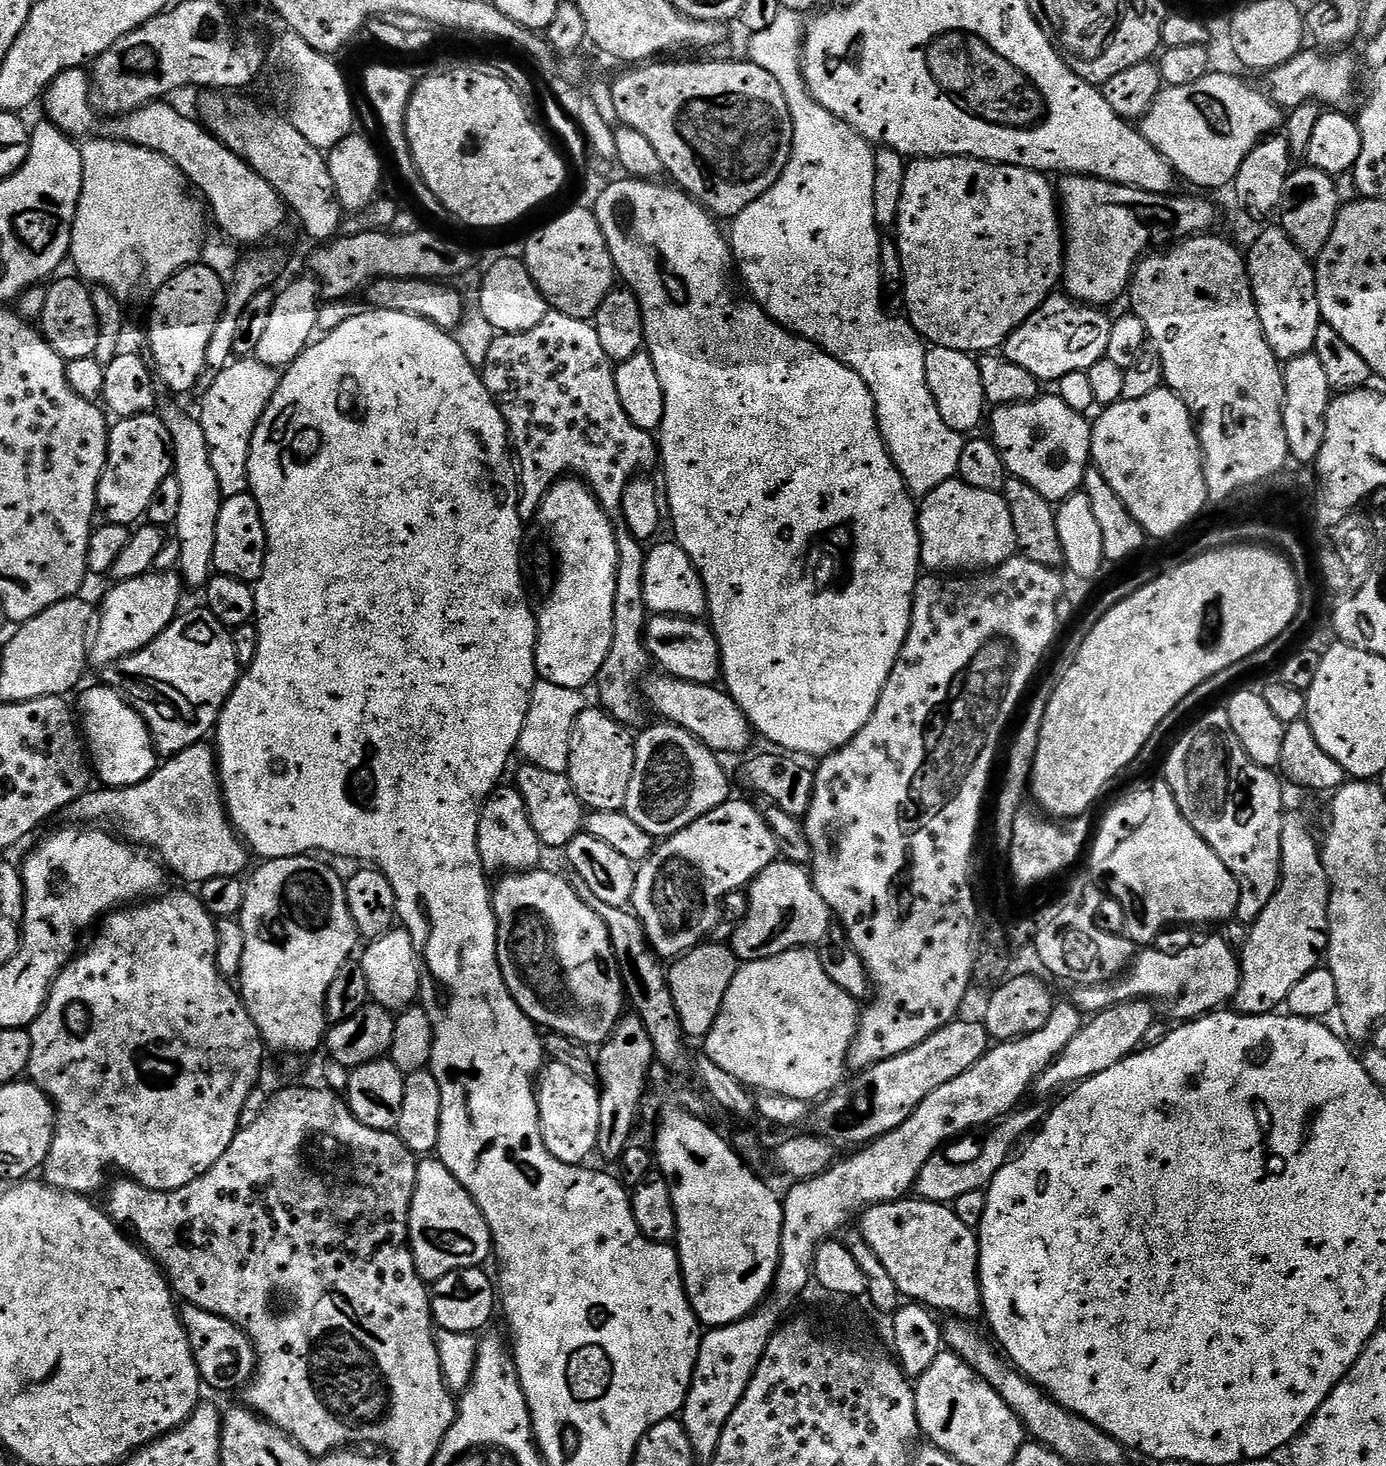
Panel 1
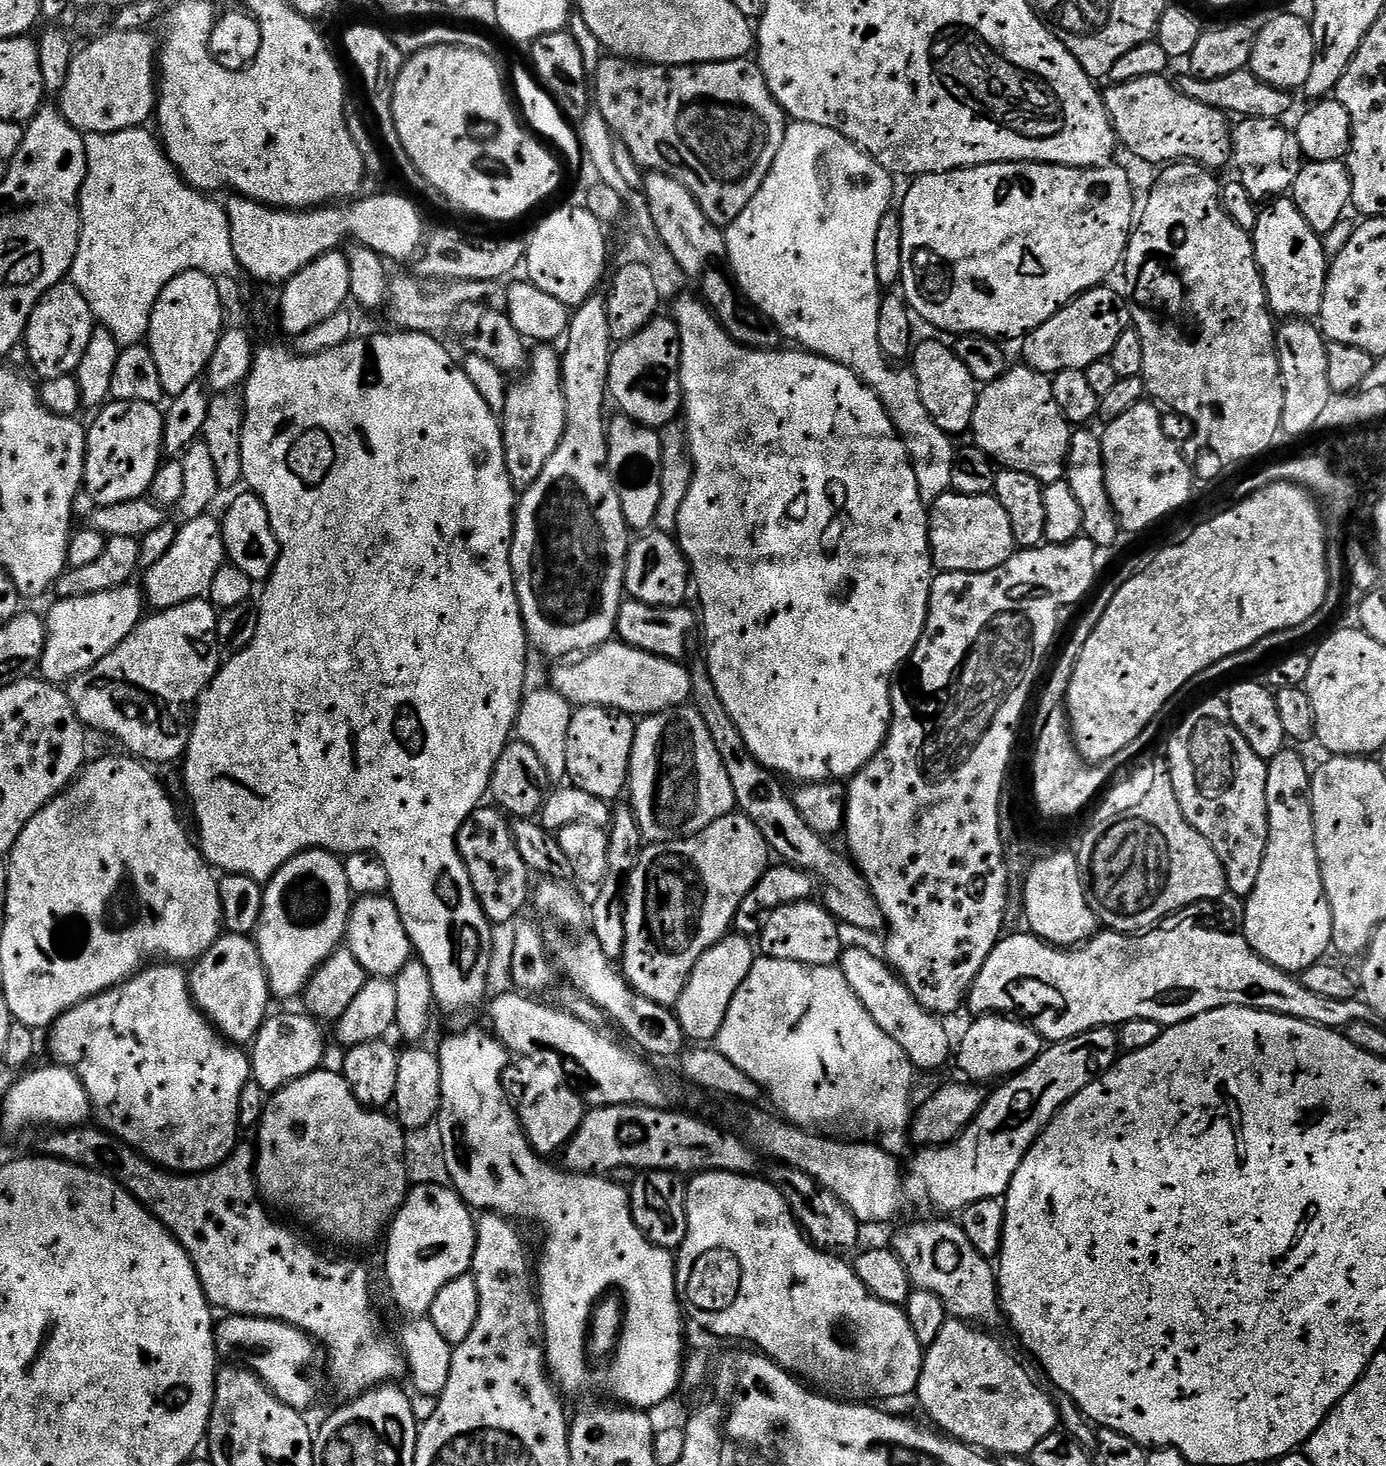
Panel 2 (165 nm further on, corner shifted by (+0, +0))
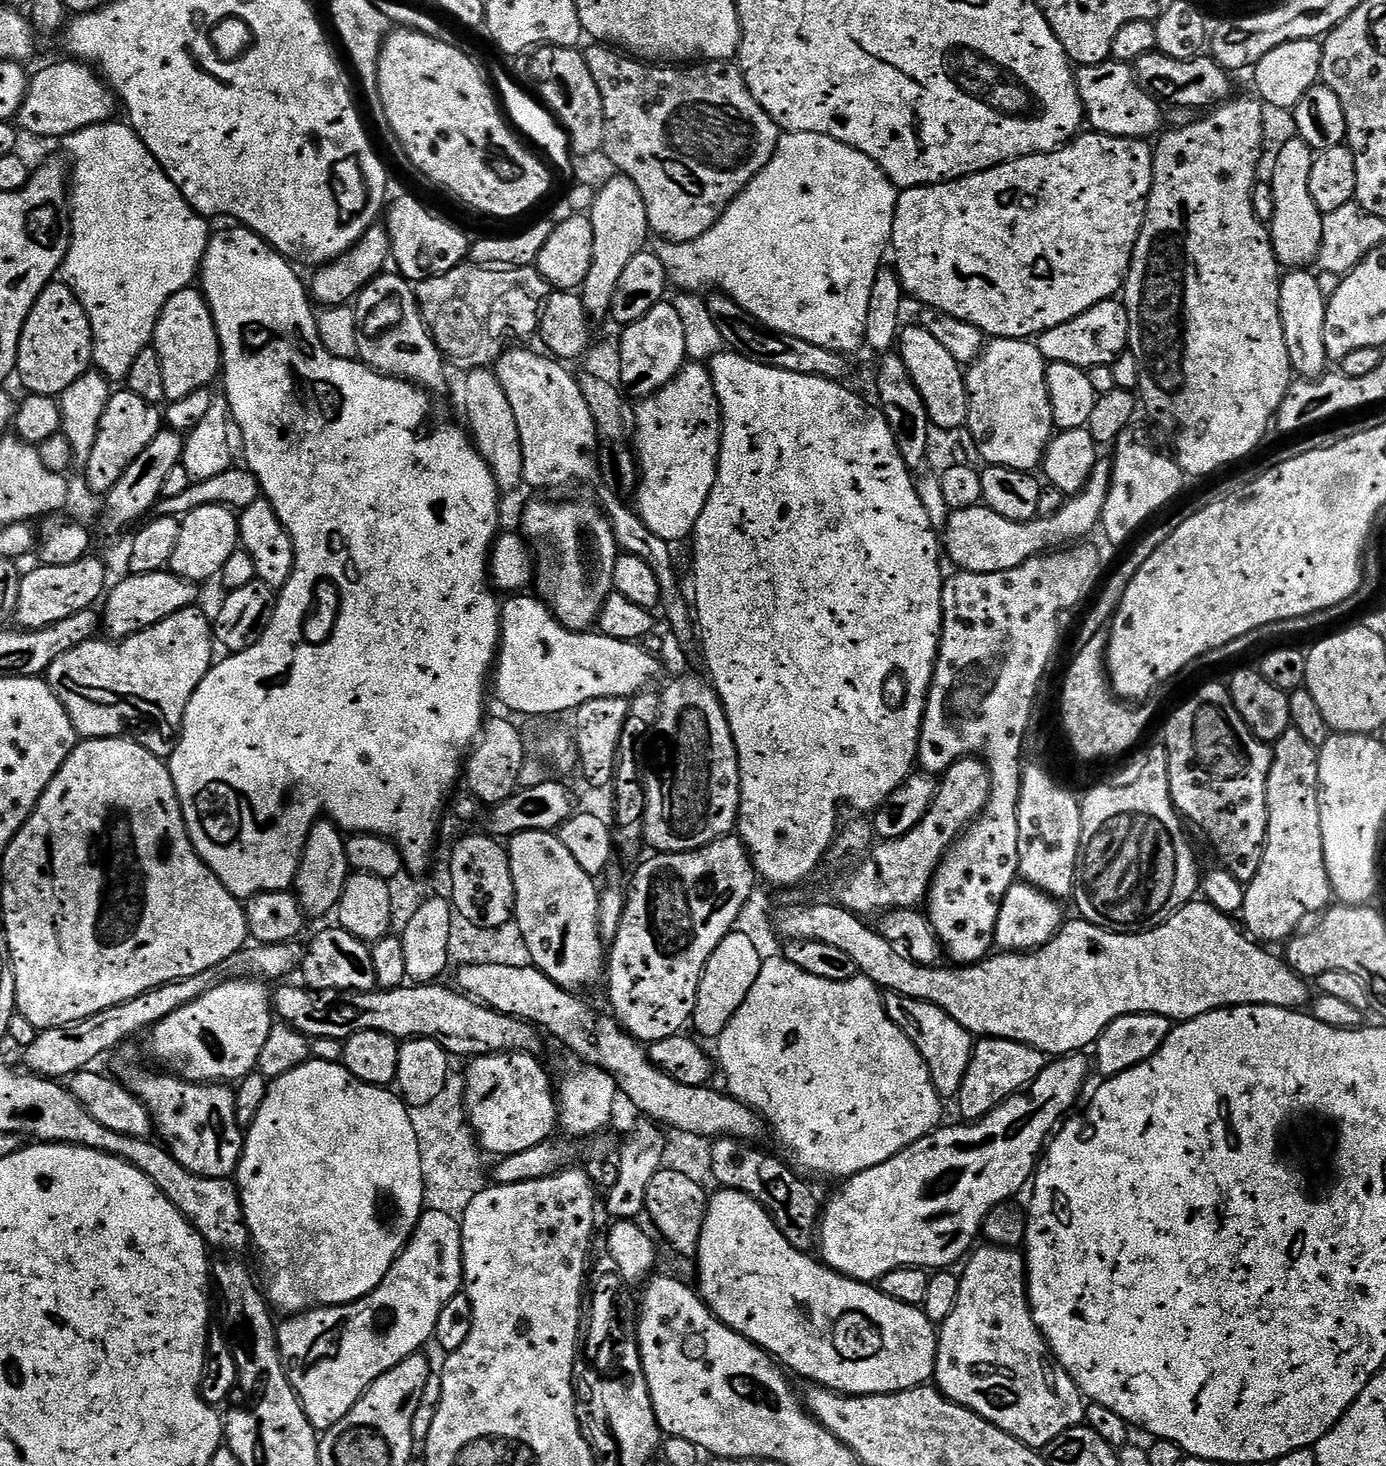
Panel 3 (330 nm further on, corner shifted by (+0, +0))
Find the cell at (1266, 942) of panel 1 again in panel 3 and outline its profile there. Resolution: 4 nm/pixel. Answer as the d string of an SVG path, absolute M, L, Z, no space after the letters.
M1289 728L1286 734L1282 734L1282 738L1275 741L1272 748L1272 765L1270 766L1270 774L1268 775L1268 841L1264 844L1264 853L1262 854L1262 862L1258 866L1258 874L1244 890L1244 907L1242 909L1242 917L1244 916L1243 927L1246 929L1247 935L1255 938L1257 941L1263 942L1265 945L1273 946L1281 940L1287 942L1301 931L1304 919L1307 918L1308 912L1316 912L1320 914L1325 911L1333 903L1332 887L1330 886L1330 878L1326 874L1326 862L1324 861L1324 851L1322 850L1322 818L1320 817L1320 783L1318 782L1318 758L1319 751L1314 746L1310 746L1306 742L1306 738L1302 738L1302 734L1298 734L1298 730Z

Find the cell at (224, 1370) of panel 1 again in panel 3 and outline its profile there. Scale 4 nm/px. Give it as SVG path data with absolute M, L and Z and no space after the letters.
M425 1210L408 1244L390 1266L386 1278L368 1296L352 1304L317 1306L303 1314L292 1314L284 1325L276 1329L277 1346L281 1364L290 1386L296 1391L306 1418L317 1430L333 1428L356 1403L364 1397L365 1390L382 1374L398 1366L408 1356L415 1356L427 1340L436 1334L438 1314L450 1298L461 1295L464 1283L460 1220L450 1214Z

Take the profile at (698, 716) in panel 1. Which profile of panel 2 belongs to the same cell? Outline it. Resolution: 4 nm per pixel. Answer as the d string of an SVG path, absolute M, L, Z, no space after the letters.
M623 642L602 644L583 658L565 664L565 668L553 670L550 686L573 706L601 704L627 712L633 718L643 718L687 705L692 694L692 673L683 668L683 663L631 648Z

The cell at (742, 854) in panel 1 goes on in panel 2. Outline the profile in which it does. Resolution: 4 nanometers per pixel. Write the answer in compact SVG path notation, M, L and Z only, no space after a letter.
M743 814L718 818L718 822L685 840L649 843L628 883L626 946L622 961L628 985L650 1002L675 1006L698 958L729 935L743 899L770 867L768 856L770 849L766 838L762 838L750 817Z

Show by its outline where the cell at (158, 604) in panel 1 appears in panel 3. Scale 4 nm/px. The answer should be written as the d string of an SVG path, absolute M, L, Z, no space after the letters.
M198 506L198 510L187 512L180 520L178 546L174 546L170 571L184 580L201 582L215 581L222 566L240 543L240 522L237 513L222 506Z

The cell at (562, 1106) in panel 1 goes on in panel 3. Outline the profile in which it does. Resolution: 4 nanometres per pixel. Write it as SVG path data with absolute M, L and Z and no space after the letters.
M492 1052L489 1056L477 1056L467 1061L464 1072L465 1092L463 1096L466 1121L475 1137L475 1143L485 1153L493 1152L496 1158L510 1154L522 1154L530 1146L538 1146L549 1139L558 1128L558 1100L554 1086L548 1082L542 1065L535 1055L526 1052Z

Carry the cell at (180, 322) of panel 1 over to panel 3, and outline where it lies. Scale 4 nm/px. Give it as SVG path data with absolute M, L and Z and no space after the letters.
M189 286L178 290L178 294L174 294L170 302L166 302L166 306L160 312L158 326L152 335L151 347L158 350L158 358L162 361L162 382L166 385L166 401L168 402L185 400L190 394L209 387L213 383L211 380L221 375L222 353L218 330L210 306L199 287Z

